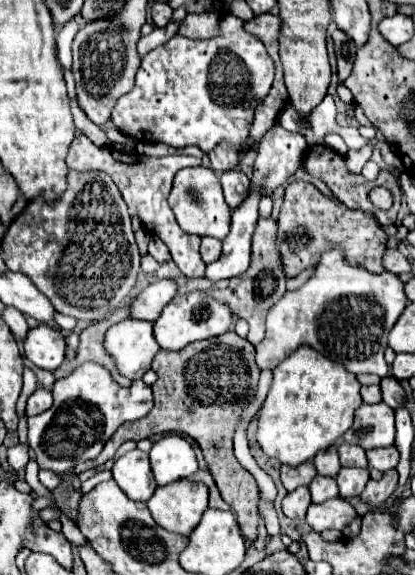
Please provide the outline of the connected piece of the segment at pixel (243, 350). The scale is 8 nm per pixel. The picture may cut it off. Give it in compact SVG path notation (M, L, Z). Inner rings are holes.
M233 330L225 332L213 340L191 342L183 350L169 352L159 350L153 358L153 370L157 374L157 382L153 388L155 406L137 422L123 424L113 438L105 444L101 454L95 460L81 462L73 468L75 474L85 472L87 468L97 468L111 460L117 448L127 440L143 440L153 434L179 432L191 436L203 450L207 466L217 482L217 488L223 500L233 508L237 518L257 518L257 502L259 502L259 486L253 474L249 474L233 454L233 434L237 424L241 422L243 404L251 402L257 392L259 382L259 366L255 362L255 346L243 338L239 338Z

